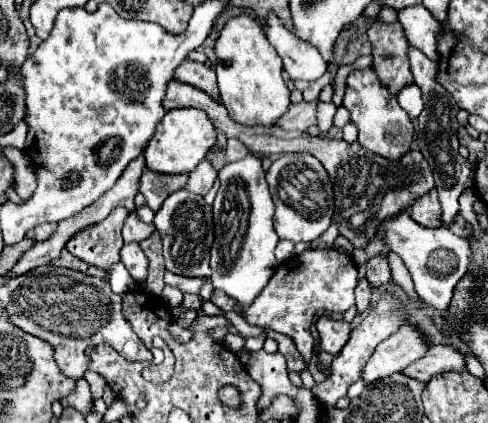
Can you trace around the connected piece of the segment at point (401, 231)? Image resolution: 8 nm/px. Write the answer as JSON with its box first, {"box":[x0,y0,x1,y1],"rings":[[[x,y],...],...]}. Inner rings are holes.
{"box":[381,213,471,311],"rings":[[[401,213],[395,219],[387,219],[381,225],[387,233],[385,243],[389,251],[395,251],[405,267],[411,273],[411,279],[415,283],[415,291],[417,295],[431,305],[437,311],[445,311],[449,307],[451,295],[453,295],[453,287],[459,283],[459,279],[467,273],[467,267],[471,263],[471,247],[469,241],[465,237],[459,237],[455,233],[451,233],[449,229],[425,229],[423,225],[417,225],[409,213]]]}

